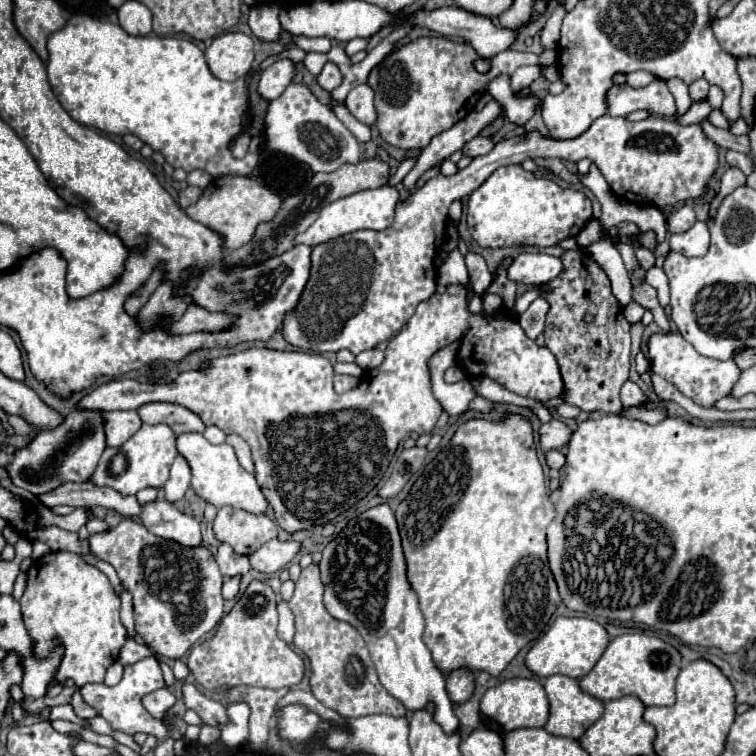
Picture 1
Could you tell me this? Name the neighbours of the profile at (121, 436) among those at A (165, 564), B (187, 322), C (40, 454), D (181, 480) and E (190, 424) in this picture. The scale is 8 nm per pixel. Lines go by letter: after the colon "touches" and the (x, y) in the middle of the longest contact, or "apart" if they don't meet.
A: apart
B: apart
C: touches (103, 429)
D: apart
E: touches (139, 416)

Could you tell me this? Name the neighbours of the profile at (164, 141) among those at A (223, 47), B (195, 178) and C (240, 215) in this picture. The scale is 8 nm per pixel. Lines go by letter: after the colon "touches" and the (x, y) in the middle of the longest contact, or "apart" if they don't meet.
A: touches (214, 75)
B: touches (202, 170)
C: touches (227, 175)

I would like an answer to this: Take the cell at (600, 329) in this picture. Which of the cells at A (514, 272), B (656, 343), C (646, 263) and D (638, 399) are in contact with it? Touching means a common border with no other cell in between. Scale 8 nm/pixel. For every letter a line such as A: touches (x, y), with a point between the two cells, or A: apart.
A: touches (557, 274)
B: apart
C: apart
D: touches (619, 394)

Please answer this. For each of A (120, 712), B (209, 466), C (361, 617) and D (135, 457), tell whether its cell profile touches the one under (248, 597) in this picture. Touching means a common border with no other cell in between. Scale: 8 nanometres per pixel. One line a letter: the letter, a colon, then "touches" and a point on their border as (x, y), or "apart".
A: apart
B: apart
C: apart
D: apart

